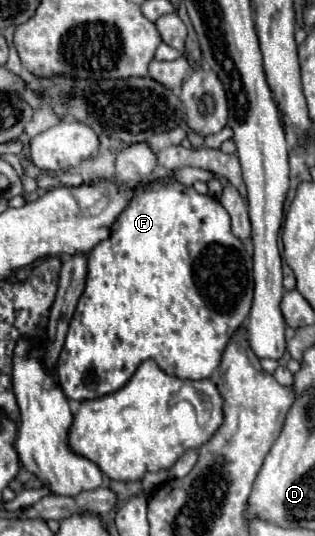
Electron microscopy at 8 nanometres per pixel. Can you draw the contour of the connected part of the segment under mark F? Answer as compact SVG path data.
M177 181L147 189L121 213L111 237L89 251L85 291L57 363L59 385L69 399L97 399L121 389L145 359L153 359L167 375L179 379L209 379L219 367L227 343L249 317L251 303L253 259L231 233L229 213L223 205Z

